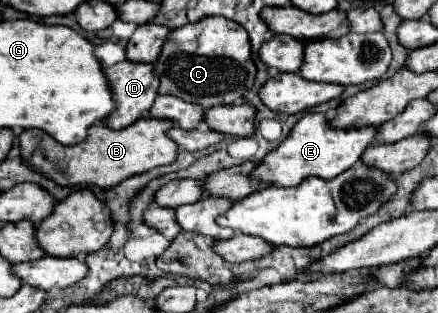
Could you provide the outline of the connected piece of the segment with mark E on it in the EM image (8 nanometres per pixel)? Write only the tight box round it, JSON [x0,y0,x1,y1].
[251,113,375,187]

